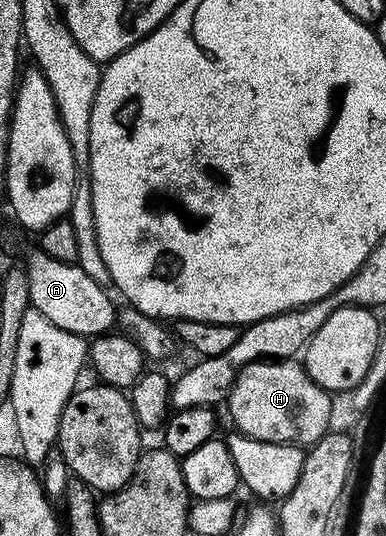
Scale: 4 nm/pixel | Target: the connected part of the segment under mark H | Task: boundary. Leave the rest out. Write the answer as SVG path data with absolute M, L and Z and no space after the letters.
M273 359L246 365L236 374L226 408L239 434L267 443L311 445L329 434L333 426L332 399L308 376L303 362Z

